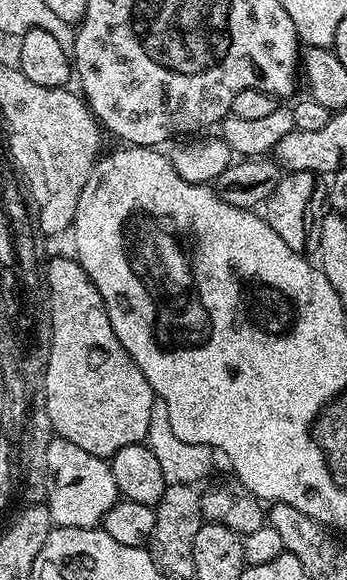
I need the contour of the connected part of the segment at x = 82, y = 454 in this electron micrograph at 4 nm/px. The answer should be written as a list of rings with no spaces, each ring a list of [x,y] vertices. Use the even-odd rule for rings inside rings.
[[[54,436],[53,440],[47,443],[45,471],[51,475],[51,481],[53,477],[47,504],[56,528],[98,528],[107,511],[111,511],[111,507],[119,499],[115,475],[111,475],[109,461],[104,457],[90,455],[88,451],[83,451],[83,447],[62,437]]]

